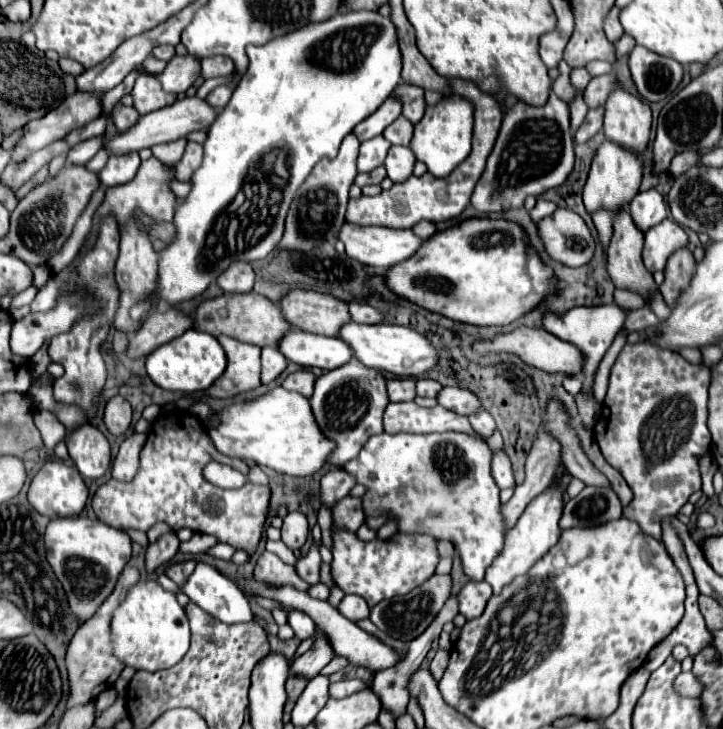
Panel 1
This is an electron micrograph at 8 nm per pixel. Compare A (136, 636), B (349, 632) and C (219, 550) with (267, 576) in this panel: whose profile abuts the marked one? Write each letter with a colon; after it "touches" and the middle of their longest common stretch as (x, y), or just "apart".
A: apart
B: touches (279, 587)
C: apart

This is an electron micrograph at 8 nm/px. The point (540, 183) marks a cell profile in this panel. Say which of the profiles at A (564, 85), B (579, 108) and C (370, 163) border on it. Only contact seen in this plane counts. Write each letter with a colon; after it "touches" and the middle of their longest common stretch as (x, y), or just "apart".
A: touches (560, 98)
B: touches (569, 120)
C: apart

